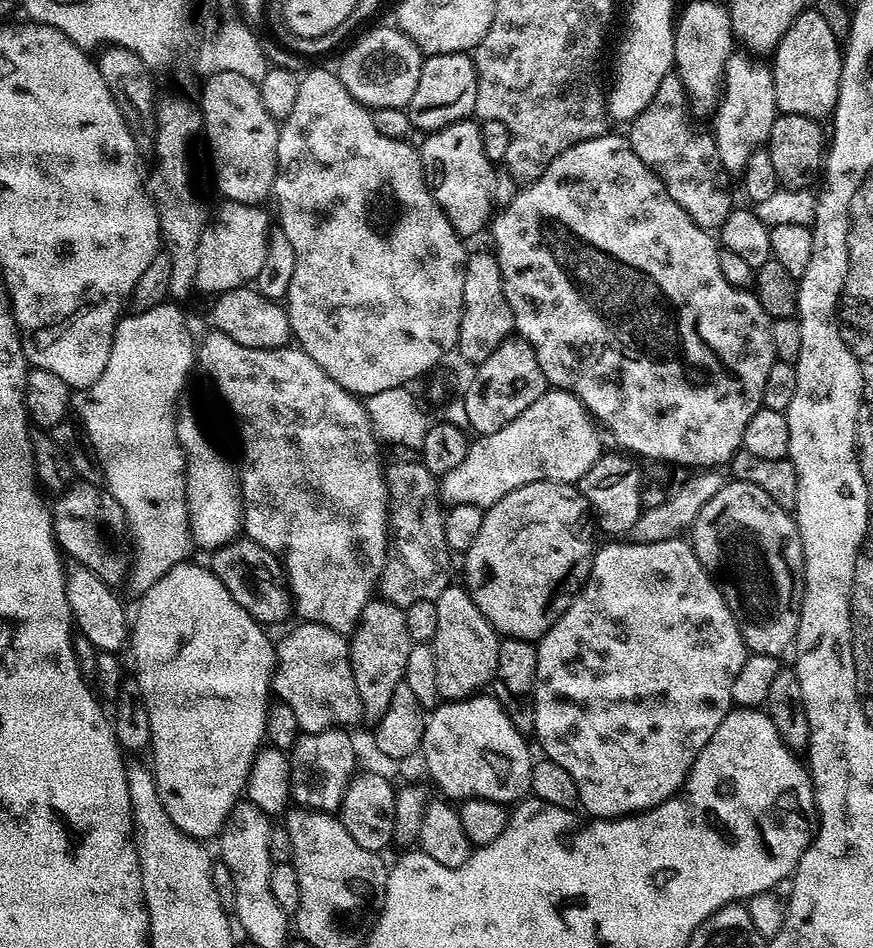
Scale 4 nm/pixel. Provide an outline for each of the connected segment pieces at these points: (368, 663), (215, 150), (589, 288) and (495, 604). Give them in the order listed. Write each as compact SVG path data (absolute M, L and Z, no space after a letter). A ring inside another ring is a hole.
M373 598L368 601L356 624L355 632L350 636L350 658L354 670L354 686L358 686L358 698L362 698L364 703L363 719L365 721L375 722L382 718L382 714L386 714L386 706L390 706L390 697L394 694L397 686L404 682L406 658L410 658L413 643L408 633L403 608L383 598Z
M215 72L203 81L199 92L198 111L202 121L202 136L208 139L208 156L212 159L212 176L216 179L217 190L224 200L263 205L263 200L272 196L272 183L276 177L280 124L272 117L270 110L266 110L259 83L250 81L242 74Z
M605 134L603 136L595 136L586 142L578 142L566 150L562 150L562 154L554 157L550 162L550 166L546 166L546 170L538 179L525 183L519 189L515 198L510 203L503 205L491 217L491 232L493 244L491 247L494 249L494 255L498 262L498 270L502 270L502 290L506 294L506 302L510 302L510 310L516 323L515 331L518 333L519 339L526 341L534 350L534 354L538 358L538 366L542 366L542 374L548 379L549 385L553 389L561 392L569 392L579 398L583 402L584 407L592 413L592 418L596 421L597 425L607 435L609 432L621 444L617 445L625 453L631 454L636 458L645 456L648 460L665 460L668 464L685 464L688 470L716 470L721 466L727 465L735 452L741 451L746 422L750 422L750 418L754 418L754 414L762 407L764 403L762 388L766 386L766 373L770 371L770 366L777 360L774 342L770 338L772 320L762 310L755 291L749 290L748 288L735 288L734 286L730 286L730 282L726 282L726 278L722 274L722 266L718 266L720 248L714 239L713 233L707 228L699 228L690 218L690 214L686 214L686 210L682 210L682 206L678 206L678 202L674 202L674 198L670 198L670 194L666 190L664 183L658 178L658 174L654 174L654 170L650 170L650 166L646 166L646 162L642 162L642 158L638 158L638 154L634 154L634 150L628 145L628 141L623 135L611 136L611 134Z
M553 480L530 482L526 486L518 486L518 490L510 490L506 498L487 508L478 538L474 538L470 550L462 556L462 584L470 598L474 598L478 610L482 610L501 637L513 636L536 642L548 633L550 626L554 626L556 619L572 603L580 585L588 578L588 567L594 555L592 528L594 532L588 503L576 484L559 484Z

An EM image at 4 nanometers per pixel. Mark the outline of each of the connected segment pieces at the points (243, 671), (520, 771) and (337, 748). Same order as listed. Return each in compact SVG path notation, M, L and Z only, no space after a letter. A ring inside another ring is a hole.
M185 562L179 564L178 566L171 568L166 575L162 578L158 578L158 582L154 582L154 586L150 586L146 589L142 595L139 597L140 605L136 608L136 616L134 612L134 619L130 624L130 649L132 648L132 656L136 659L136 684L140 687L140 692L138 691L139 699L144 701L146 710L150 714L150 734L152 735L152 746L150 749L150 757L152 756L152 761L150 761L150 767L152 769L152 775L156 778L156 785L158 786L158 798L162 798L162 806L166 806L166 814L170 814L170 818L174 822L174 826L178 826L180 832L186 833L186 835L192 837L194 840L201 842L208 842L208 839L219 837L221 830L224 828L224 823L228 821L228 816L232 813L232 808L234 805L245 795L246 785L248 783L248 775L252 769L252 763L254 762L256 755L260 753L260 749L265 747L266 737L268 734L268 710L270 707L270 693L272 692L272 676L276 670L276 644L274 640L271 640L267 636L265 625L256 621L254 617L246 612L230 596L230 592L226 590L226 586L215 576L211 568L203 564L192 564L193 562Z
M473 694L463 700L441 702L427 713L420 752L428 767L427 779L436 783L445 797L456 802L482 798L512 806L532 790L534 755L524 740L525 733L510 722L495 696Z
M331 728L301 735L290 753L292 761L291 803L309 812L339 813L340 803L352 777L357 775L356 748L347 731Z

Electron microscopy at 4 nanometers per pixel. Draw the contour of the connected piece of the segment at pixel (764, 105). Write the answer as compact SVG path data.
M735 51L726 62L712 125L719 160L730 174L743 173L750 154L767 143L770 127L778 115L771 65L767 61L762 62L763 59L757 55L743 51Z

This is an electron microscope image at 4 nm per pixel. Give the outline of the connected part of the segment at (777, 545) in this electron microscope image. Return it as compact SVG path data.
M729 479L722 490L702 506L702 514L698 514L690 529L690 543L698 562L702 562L726 598L726 606L730 606L738 622L738 630L749 653L783 657L783 652L796 643L800 599L804 597L804 555L793 513L782 510L782 506L778 506L770 494L758 490L758 486Z

